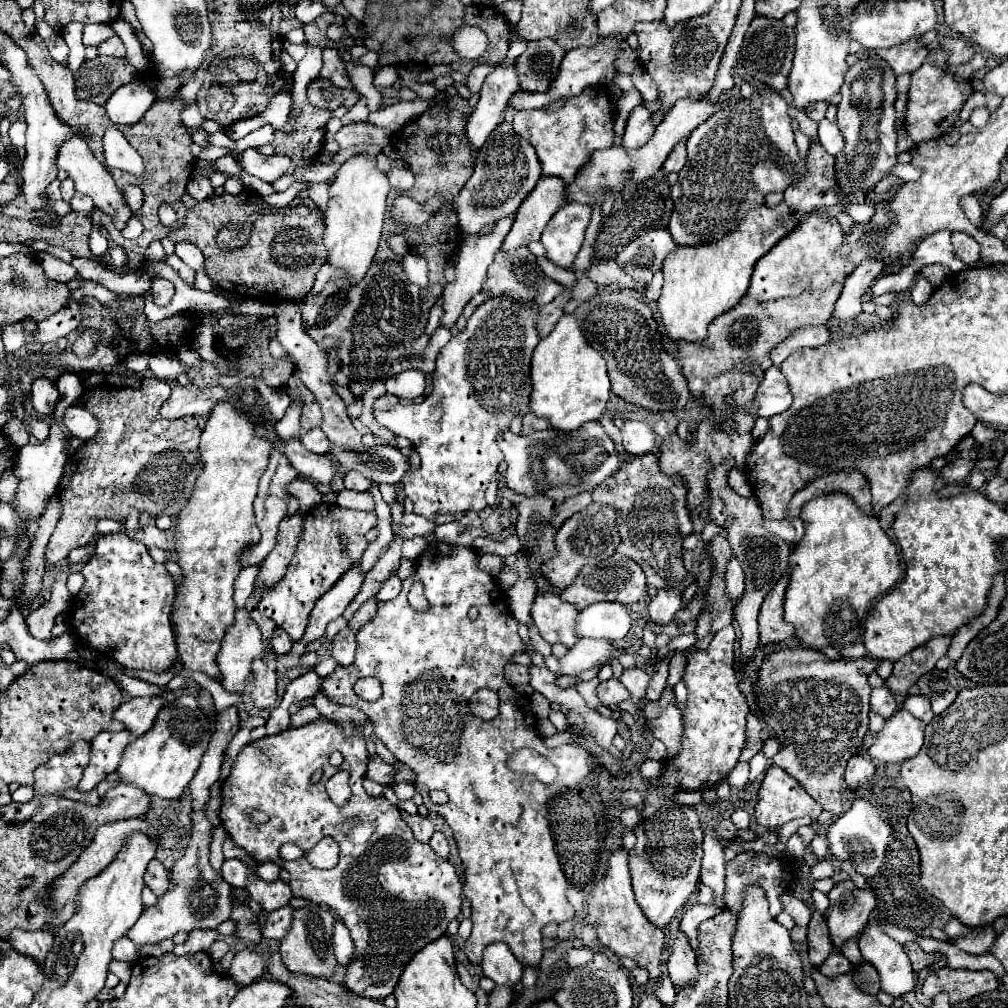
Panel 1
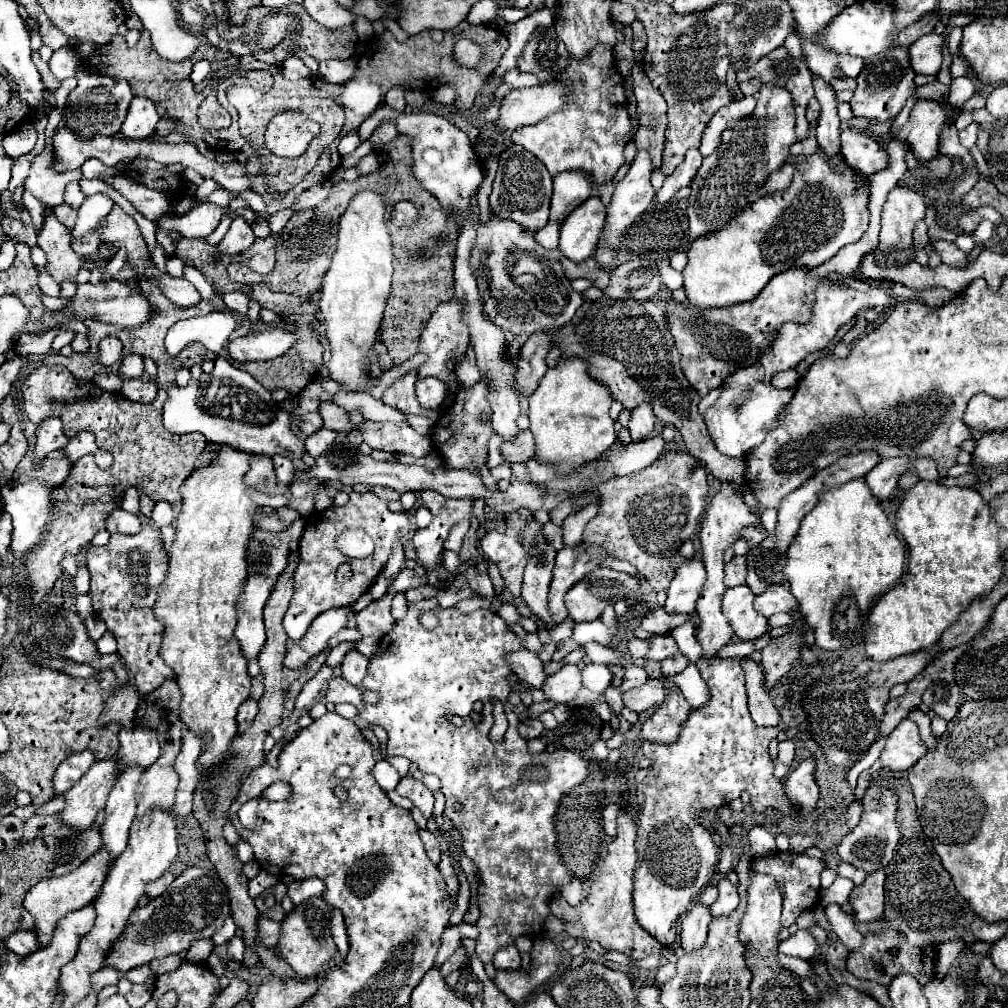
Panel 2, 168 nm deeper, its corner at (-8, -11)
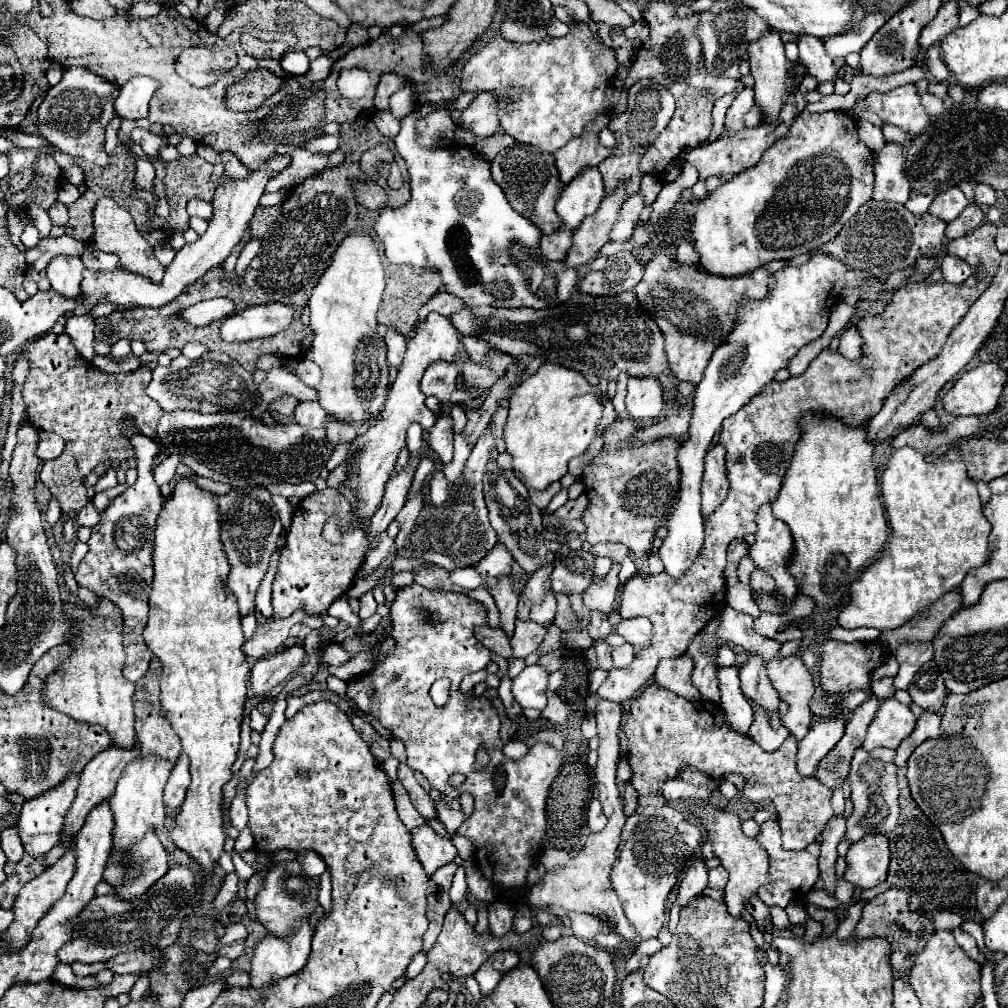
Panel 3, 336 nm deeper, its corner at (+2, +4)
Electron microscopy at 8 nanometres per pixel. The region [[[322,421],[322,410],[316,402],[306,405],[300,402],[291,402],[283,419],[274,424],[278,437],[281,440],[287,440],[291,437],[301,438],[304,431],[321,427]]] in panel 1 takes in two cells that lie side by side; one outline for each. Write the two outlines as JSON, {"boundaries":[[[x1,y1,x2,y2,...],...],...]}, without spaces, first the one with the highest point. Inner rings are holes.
{"boundaries":[[[291,402,283,419,274,422,276,434,281,440,287,440,291,437,301,438,303,436,304,431,300,424,302,408,304,408,304,404]],[[316,402,304,404,302,408,300,424,303,431,321,427,323,421,322,410]]]}

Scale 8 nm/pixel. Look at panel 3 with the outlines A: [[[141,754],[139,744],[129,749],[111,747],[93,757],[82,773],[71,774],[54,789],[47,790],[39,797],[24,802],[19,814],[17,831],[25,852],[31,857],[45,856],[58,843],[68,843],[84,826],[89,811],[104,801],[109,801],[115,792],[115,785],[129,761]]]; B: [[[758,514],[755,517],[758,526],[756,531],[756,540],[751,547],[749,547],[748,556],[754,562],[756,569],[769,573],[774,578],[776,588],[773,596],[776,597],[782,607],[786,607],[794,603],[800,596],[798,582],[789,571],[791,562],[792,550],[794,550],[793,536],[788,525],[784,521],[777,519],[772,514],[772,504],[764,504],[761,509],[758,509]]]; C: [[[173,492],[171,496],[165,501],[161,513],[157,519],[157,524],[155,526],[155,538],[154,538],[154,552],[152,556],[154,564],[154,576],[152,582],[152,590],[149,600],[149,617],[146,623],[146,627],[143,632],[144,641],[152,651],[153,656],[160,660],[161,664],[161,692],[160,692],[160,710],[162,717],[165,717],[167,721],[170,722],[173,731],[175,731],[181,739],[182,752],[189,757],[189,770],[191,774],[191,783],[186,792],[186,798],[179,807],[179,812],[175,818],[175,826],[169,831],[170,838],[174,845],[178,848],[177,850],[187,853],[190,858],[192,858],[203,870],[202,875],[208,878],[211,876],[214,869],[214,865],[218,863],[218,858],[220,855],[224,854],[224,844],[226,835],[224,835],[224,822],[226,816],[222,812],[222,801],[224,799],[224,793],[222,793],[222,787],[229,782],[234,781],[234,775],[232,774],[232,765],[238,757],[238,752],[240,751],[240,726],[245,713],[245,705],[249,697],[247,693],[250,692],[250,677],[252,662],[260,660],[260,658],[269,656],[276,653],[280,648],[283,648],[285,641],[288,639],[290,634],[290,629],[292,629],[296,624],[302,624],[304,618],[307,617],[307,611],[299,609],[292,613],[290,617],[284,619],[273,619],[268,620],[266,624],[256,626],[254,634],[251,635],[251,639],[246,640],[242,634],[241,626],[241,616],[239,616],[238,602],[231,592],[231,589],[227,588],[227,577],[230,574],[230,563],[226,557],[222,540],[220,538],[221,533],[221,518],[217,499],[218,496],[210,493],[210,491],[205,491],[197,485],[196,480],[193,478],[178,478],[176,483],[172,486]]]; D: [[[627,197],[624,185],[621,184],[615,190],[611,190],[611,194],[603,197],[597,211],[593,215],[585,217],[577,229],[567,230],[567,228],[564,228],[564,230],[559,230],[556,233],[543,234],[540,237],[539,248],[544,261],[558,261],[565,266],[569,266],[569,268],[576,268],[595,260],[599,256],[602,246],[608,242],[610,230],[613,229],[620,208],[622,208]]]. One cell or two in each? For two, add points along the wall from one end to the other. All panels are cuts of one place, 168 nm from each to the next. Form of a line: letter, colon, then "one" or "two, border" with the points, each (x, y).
A: two, border (79, 774), (75, 796), (65, 813), (61, 829), (58, 833), (59, 841)
B: one
C: two, border (247, 640), (241, 646), (241, 651), (252, 661)
D: two, border (571, 230), (572, 245), (561, 262)

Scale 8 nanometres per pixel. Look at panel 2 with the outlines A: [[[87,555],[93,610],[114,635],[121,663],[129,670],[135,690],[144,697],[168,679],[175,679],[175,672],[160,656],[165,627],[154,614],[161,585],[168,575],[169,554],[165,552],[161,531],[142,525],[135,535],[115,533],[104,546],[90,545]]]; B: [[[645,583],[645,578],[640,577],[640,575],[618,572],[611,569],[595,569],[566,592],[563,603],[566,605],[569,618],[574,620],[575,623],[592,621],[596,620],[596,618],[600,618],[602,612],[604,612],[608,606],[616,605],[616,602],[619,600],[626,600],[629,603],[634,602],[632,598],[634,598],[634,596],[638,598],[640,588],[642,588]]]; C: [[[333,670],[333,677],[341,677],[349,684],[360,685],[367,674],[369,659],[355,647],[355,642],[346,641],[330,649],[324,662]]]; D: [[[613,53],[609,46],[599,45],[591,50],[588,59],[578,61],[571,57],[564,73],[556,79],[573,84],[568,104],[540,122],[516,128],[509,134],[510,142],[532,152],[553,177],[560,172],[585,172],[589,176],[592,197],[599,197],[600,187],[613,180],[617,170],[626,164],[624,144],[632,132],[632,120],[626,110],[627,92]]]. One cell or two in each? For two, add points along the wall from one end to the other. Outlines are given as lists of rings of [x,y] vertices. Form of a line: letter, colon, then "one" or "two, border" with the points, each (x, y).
A: one
B: one
C: two, border (355, 649), (350, 649), (343, 656), (339, 665), (341, 676)
D: one

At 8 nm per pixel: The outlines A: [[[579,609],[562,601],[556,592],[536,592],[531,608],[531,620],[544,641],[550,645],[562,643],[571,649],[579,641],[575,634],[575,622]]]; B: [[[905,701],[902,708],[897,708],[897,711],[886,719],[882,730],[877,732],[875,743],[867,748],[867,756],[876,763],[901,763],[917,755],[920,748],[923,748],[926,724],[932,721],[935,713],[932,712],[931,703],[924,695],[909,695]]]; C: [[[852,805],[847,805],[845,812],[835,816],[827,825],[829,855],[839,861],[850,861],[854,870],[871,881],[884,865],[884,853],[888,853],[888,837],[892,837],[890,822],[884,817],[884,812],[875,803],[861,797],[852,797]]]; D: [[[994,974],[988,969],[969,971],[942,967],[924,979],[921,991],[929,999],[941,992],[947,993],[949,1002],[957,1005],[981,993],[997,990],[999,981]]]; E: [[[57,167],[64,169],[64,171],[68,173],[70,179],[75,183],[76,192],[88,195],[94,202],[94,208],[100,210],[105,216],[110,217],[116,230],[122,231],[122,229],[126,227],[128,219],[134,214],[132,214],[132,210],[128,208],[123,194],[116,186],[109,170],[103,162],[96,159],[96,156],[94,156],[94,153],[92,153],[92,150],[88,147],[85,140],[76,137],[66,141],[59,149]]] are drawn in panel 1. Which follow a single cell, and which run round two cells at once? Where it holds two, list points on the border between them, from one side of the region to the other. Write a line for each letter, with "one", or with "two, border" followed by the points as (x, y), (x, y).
A: one
B: two, border (902, 707), (914, 715), (925, 724)
C: one
D: one
E: one

